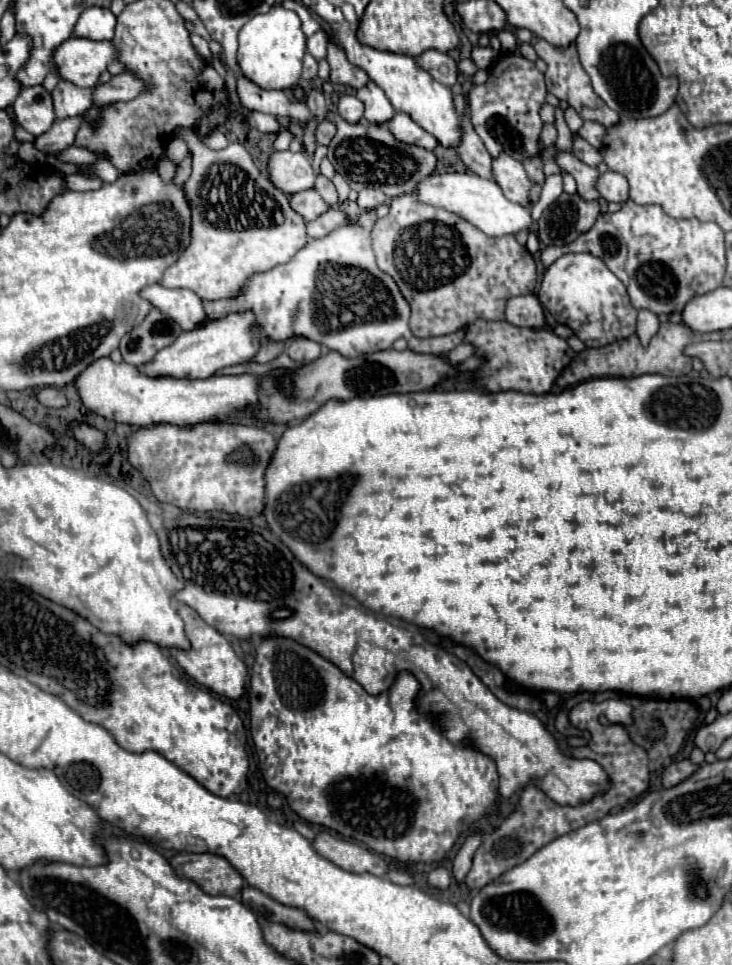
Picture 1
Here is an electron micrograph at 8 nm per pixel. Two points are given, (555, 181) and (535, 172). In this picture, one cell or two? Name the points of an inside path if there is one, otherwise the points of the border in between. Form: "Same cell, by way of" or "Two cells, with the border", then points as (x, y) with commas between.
Two cells, with the border (532, 205), (535, 205), (539, 201), (542, 192), (542, 187), (545, 183), (546, 177)

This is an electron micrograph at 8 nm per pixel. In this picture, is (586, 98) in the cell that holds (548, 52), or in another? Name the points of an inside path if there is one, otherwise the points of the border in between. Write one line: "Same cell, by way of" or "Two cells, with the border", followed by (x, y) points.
Same cell, by way of (570, 64), (572, 79), (577, 94)

